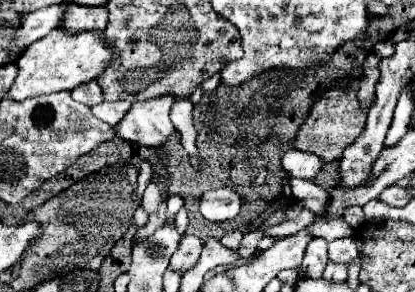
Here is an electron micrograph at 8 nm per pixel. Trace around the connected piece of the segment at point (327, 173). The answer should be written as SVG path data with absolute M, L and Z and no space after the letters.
M327 164L313 182L325 190L331 190L337 184L337 180L339 180L339 164Z

